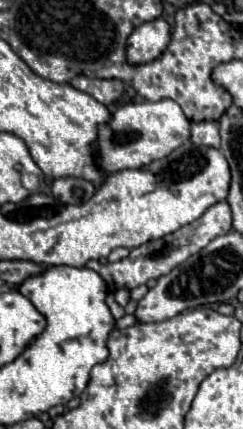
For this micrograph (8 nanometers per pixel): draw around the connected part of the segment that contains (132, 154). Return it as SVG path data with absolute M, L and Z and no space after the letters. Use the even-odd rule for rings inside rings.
M164 98L160 102L130 102L120 106L112 120L102 124L98 130L98 154L96 162L108 174L124 168L142 168L154 160L166 158L172 150L182 146L190 138L190 120L184 116L182 108Z

